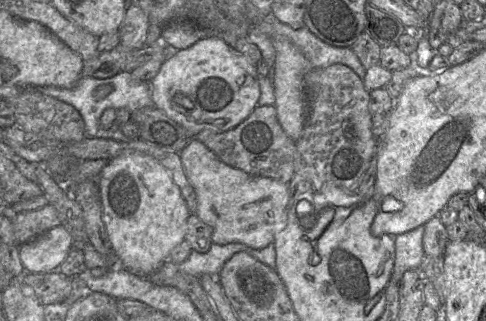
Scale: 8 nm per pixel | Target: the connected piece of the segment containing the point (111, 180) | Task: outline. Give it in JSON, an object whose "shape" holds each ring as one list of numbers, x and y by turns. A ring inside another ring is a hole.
{"shape":[[121,154,109,160,98,175,102,220,109,240,124,268,135,275,149,276,169,260,172,250,185,240,187,220,192,214,168,170,154,157]]}

